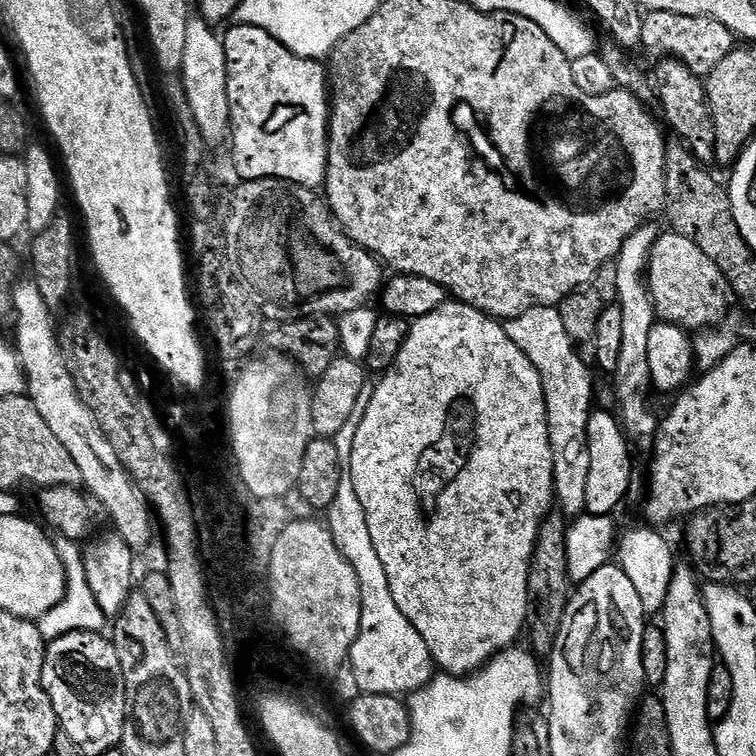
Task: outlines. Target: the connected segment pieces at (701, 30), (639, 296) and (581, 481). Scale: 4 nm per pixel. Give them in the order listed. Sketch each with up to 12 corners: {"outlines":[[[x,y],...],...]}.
{"outlines":[[[648,12],[640,44],[706,78],[734,37],[705,16]],[[643,224],[616,267],[622,352],[610,380],[629,441],[651,441],[648,255],[658,235]],[[559,307],[504,324],[544,391],[552,491],[584,512],[592,376]]]}

